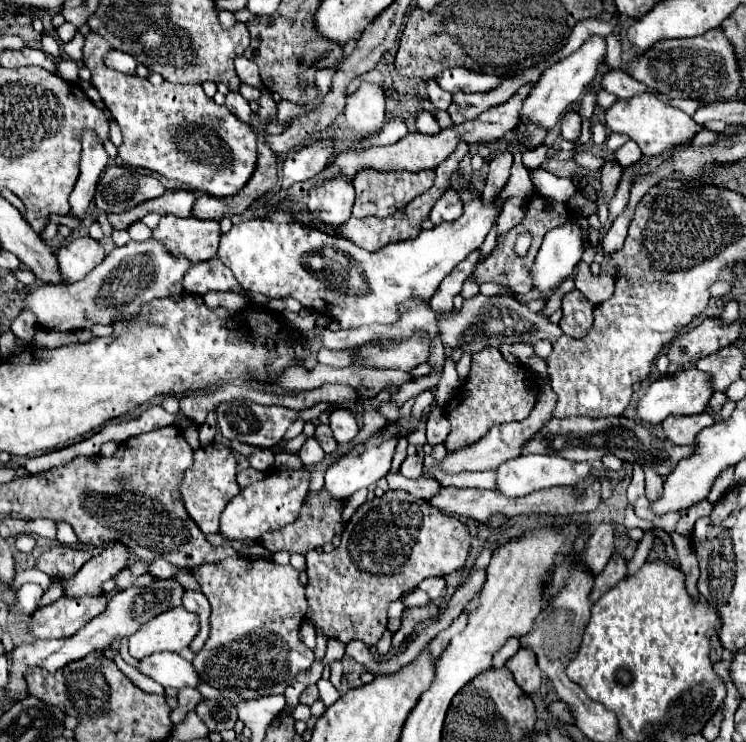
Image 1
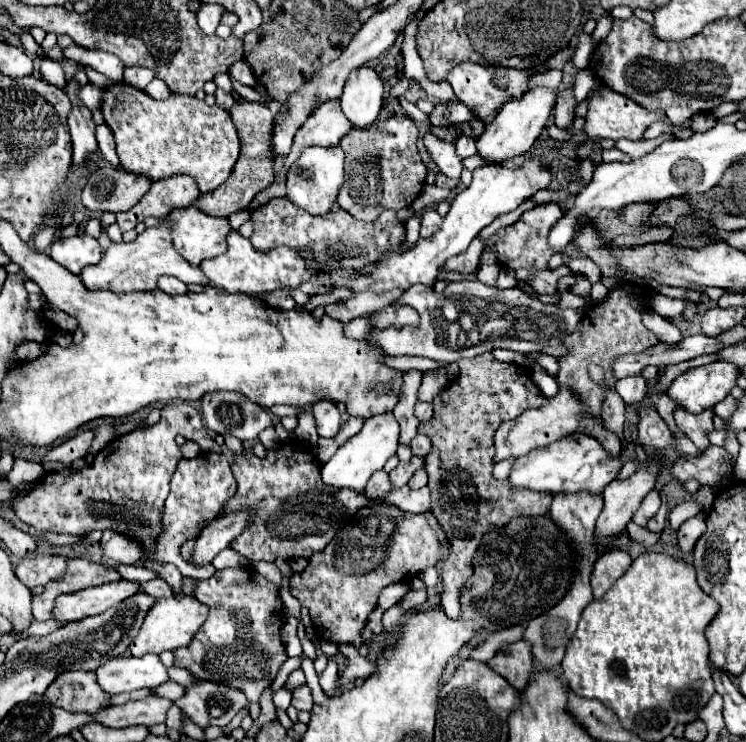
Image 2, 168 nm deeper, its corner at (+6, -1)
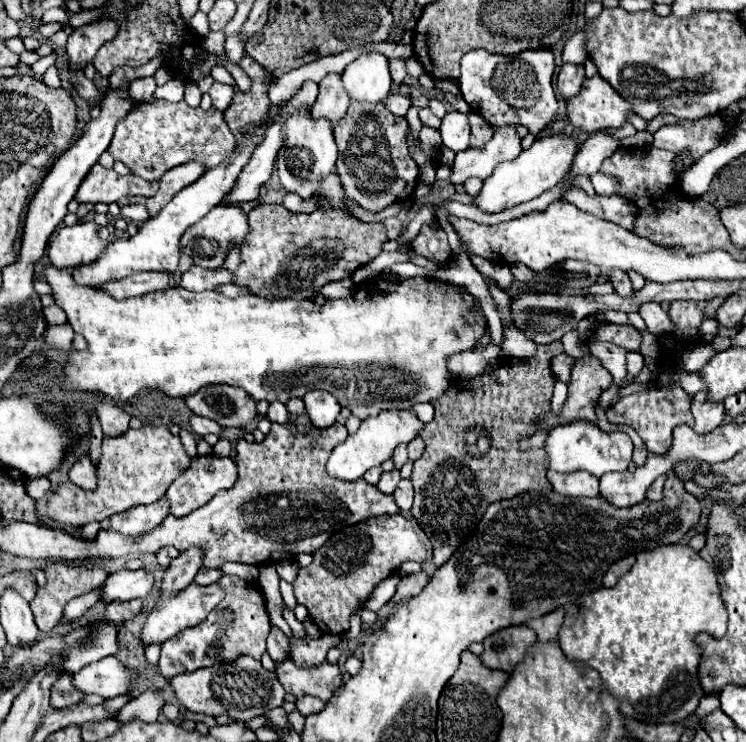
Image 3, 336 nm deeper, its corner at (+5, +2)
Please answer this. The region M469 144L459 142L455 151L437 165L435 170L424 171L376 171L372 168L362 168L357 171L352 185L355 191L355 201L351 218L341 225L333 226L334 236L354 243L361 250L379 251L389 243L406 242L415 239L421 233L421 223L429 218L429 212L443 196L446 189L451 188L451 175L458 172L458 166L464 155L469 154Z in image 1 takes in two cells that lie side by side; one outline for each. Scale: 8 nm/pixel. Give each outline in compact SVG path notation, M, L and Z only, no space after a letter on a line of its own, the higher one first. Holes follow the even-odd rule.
M465 141L459 142L455 151L452 151L449 154L449 157L442 161L440 165L437 165L435 169L435 179L433 186L429 191L426 191L424 194L421 194L413 199L413 202L406 203L405 206L401 209L394 211L392 215L388 215L385 218L378 217L365 217L365 218L356 218L351 216L351 218L341 225L333 226L334 236L340 239L348 240L351 243L354 243L356 247L359 247L361 250L369 251L374 253L374 251L379 251L382 247L388 246L389 243L398 243L406 242L408 239L415 239L421 233L421 223L429 218L429 212L433 209L433 206L443 196L446 189L451 188L450 178L451 175L458 172L458 166L463 159L464 155L469 154L469 144Z
M362 168L357 171L352 185L355 191L355 201L352 216L356 218L378 217L385 218L394 211L401 209L406 203L413 202L417 196L429 191L435 179L435 170L424 171L376 171L372 168Z

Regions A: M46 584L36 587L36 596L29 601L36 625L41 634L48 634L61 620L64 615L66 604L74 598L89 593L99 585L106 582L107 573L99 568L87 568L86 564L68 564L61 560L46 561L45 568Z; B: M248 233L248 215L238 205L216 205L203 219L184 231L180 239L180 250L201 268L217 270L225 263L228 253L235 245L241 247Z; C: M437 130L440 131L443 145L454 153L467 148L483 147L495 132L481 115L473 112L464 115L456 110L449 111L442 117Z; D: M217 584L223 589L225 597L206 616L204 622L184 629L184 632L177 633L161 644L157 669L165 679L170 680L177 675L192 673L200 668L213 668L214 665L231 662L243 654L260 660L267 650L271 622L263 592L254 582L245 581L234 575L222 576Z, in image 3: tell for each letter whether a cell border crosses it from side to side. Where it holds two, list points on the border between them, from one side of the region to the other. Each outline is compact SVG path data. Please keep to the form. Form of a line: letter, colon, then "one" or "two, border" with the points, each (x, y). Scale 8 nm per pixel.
A: one
B: one
C: two, border (467, 115), (470, 127), (469, 147)
D: one

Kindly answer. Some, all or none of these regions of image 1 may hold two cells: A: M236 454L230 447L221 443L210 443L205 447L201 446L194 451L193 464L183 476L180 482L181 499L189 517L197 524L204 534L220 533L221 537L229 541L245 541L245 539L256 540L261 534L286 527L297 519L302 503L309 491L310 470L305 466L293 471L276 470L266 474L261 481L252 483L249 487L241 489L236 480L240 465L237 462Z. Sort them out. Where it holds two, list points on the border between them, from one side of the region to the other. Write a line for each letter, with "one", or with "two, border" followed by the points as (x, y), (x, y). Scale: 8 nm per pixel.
A: two, border (242, 489), (220, 512), (218, 532)

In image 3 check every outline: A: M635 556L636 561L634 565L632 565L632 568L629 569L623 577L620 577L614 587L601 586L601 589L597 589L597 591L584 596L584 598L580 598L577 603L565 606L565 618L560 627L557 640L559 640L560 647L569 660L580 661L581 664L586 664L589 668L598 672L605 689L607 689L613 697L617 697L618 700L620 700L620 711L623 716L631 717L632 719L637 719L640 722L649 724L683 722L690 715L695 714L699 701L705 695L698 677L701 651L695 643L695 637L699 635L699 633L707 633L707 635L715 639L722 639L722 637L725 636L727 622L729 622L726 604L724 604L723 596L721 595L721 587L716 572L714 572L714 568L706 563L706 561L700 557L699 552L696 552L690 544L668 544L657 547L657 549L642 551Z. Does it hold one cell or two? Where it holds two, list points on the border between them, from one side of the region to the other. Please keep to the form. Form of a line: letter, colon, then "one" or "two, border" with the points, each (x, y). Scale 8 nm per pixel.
A: one

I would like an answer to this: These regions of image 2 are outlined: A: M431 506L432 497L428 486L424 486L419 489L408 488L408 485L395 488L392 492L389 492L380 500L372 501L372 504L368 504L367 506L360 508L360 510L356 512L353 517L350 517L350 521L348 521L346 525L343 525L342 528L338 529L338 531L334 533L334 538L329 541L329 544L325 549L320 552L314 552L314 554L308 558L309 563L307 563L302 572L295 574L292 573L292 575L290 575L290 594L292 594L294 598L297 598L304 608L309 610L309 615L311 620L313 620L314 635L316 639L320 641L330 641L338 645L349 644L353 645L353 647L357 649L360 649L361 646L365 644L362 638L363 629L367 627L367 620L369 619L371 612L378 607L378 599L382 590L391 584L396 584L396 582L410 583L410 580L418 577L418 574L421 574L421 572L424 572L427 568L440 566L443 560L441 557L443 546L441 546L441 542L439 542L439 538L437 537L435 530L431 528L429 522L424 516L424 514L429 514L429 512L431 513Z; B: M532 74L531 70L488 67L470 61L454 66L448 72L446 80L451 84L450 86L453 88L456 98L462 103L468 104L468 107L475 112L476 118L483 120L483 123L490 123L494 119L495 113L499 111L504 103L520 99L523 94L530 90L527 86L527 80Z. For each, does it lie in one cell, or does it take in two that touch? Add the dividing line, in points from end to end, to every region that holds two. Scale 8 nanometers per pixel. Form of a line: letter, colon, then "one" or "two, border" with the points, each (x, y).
A: two, border (379, 501), (393, 503), (409, 513), (423, 514)
B: one

